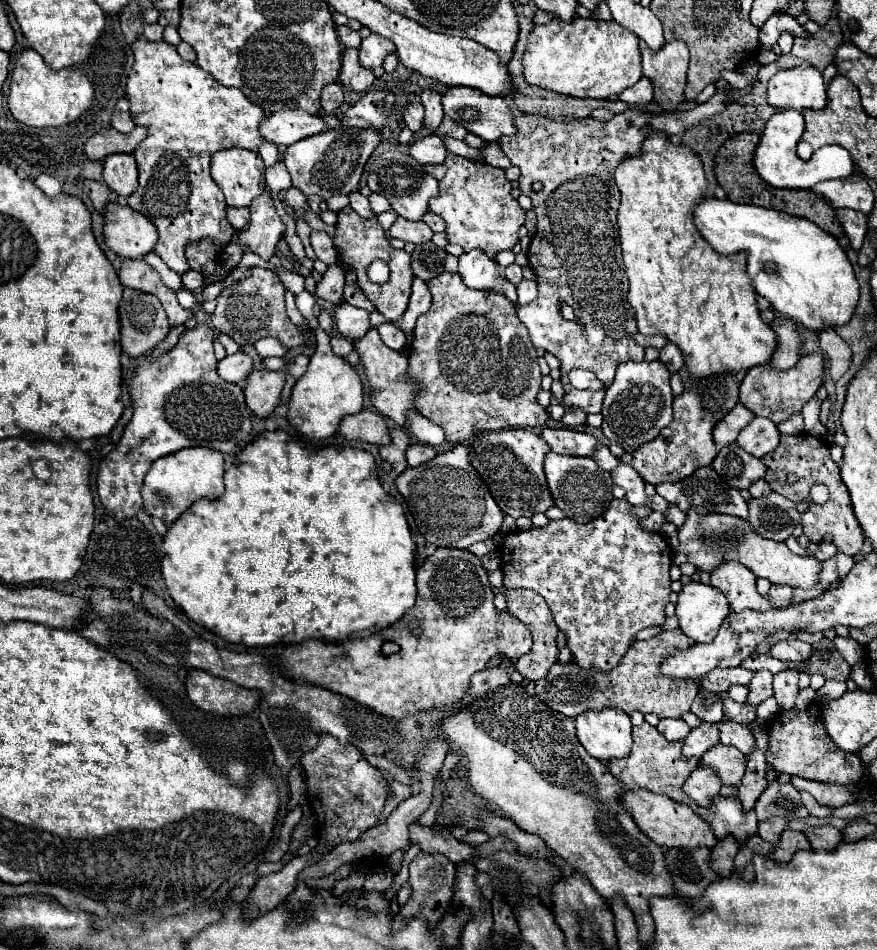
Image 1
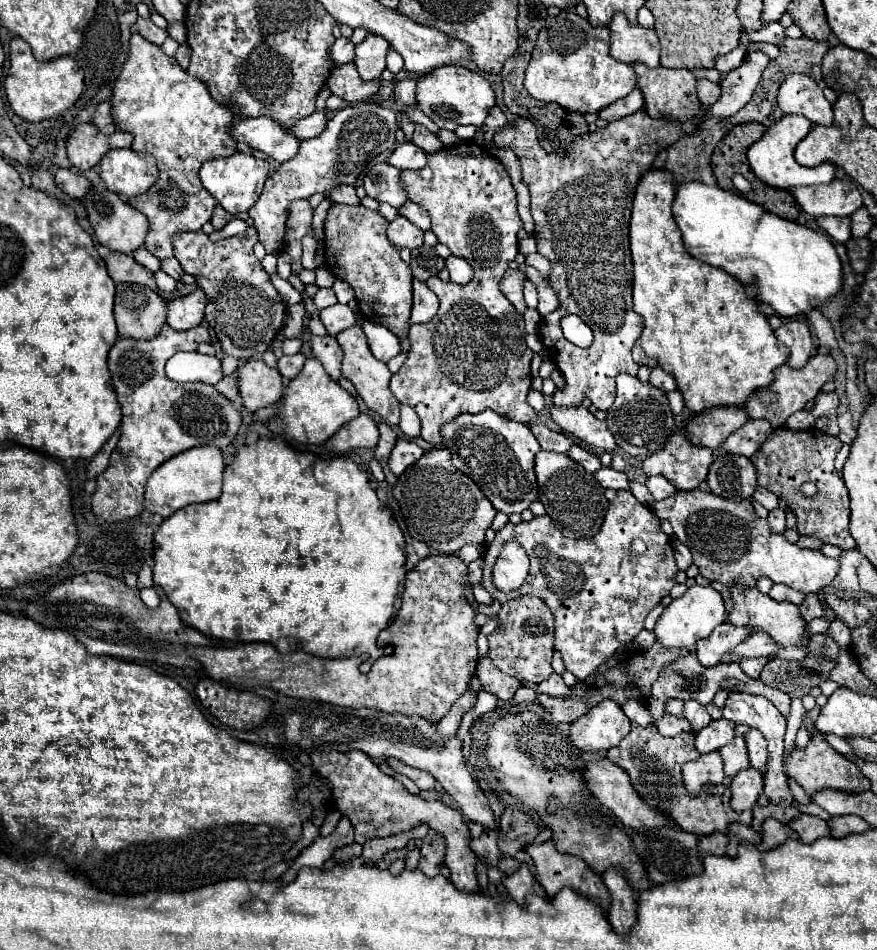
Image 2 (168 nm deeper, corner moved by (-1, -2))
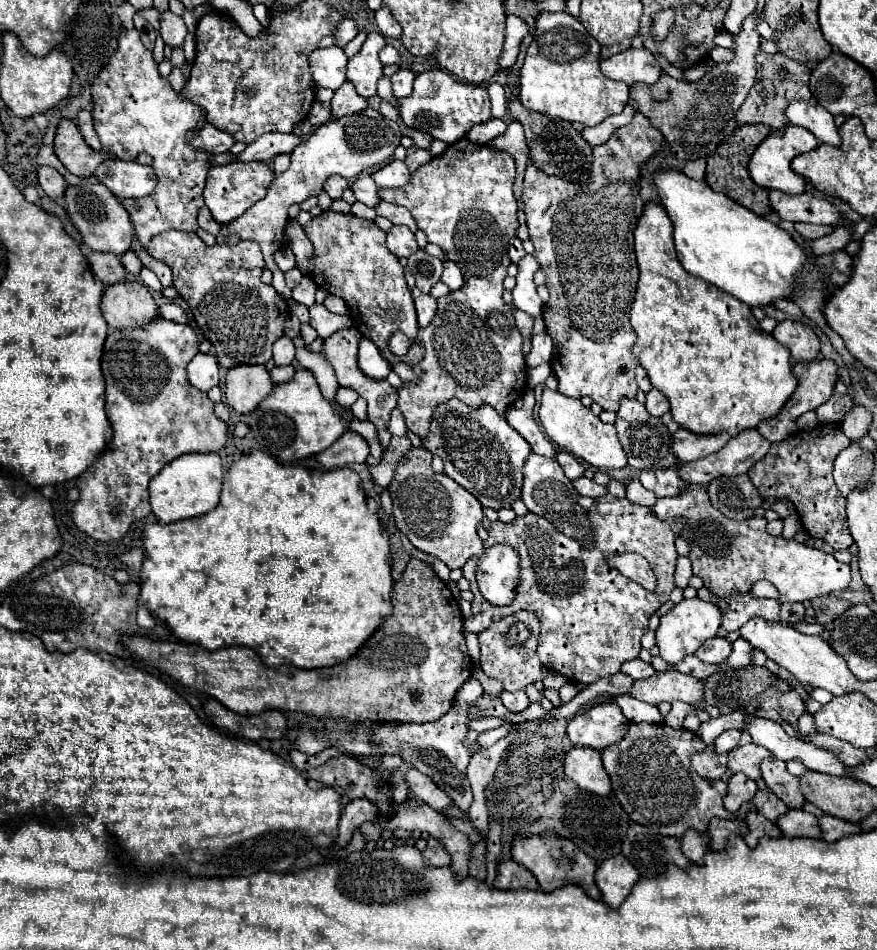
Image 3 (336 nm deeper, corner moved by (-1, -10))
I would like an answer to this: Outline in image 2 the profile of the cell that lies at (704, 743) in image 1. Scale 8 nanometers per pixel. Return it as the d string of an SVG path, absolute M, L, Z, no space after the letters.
M727 719L711 721L707 727L697 731L695 749L699 753L711 753L711 751L717 751L717 749L725 747L735 737L733 729L735 729L735 725L731 721L727 721Z

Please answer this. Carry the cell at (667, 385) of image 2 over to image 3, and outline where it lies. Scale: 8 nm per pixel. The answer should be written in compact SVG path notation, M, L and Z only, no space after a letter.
M651 389L651 391L647 393L645 407L647 407L649 415L653 415L653 417L661 417L663 413L669 411L669 401L667 401L665 395L661 395L657 389Z

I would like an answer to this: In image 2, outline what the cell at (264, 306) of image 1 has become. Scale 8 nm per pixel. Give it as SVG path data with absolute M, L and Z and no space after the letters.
M249 227L243 235L235 235L235 237L219 239L219 241L211 241L209 235L203 233L203 231L173 235L175 257L183 265L185 273L197 277L199 287L207 293L209 303L205 307L205 319L207 319L209 327L215 331L217 341L221 343L221 349L227 355L233 355L241 361L257 357L269 347L273 335L279 333L279 329L283 325L283 315L285 315L285 303L283 303L281 295L273 287L273 283L269 279L269 273L263 269L261 261L253 253L255 243L257 243L255 227Z

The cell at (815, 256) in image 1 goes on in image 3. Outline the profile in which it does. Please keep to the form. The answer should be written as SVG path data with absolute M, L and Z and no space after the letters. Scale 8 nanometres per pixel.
M675 169L655 171L653 181L659 193L659 201L665 207L669 219L673 221L673 239L677 257L687 273L741 299L749 307L765 307L777 299L787 299L793 293L793 283L805 263L805 253L797 247L797 243L791 239L787 231L765 221L753 211L741 207L727 195L713 191L705 181L695 181L681 171Z

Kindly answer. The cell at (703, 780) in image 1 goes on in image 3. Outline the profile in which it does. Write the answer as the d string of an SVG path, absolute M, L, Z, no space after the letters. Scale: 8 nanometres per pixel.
M707 745L705 751L691 757L691 763L701 777L715 781L721 779L721 775L727 771L727 753L715 753L713 745Z

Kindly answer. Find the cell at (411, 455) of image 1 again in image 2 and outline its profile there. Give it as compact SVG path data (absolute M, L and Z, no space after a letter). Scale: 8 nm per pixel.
M399 439L397 445L391 451L391 459L389 459L389 467L395 475L401 475L409 465L413 465L417 459L421 459L425 451L415 443L415 441L407 441L407 439Z

